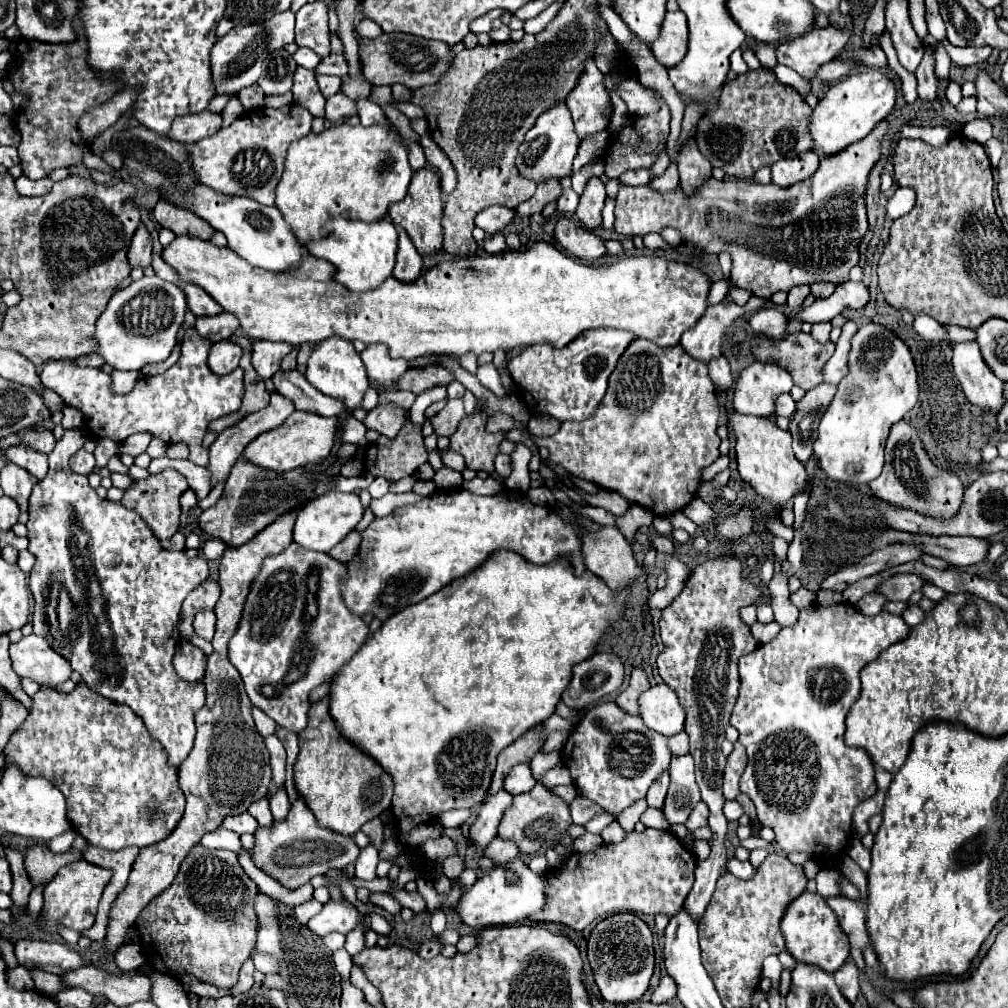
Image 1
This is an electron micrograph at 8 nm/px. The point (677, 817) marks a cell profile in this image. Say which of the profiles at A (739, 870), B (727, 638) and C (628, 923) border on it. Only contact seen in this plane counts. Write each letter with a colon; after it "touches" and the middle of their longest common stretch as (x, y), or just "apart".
A: apart
B: touches (694, 775)
C: apart

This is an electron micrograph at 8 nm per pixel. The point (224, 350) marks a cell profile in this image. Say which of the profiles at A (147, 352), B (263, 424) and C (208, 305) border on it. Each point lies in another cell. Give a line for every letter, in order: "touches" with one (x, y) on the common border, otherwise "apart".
A: apart
B: apart
C: apart

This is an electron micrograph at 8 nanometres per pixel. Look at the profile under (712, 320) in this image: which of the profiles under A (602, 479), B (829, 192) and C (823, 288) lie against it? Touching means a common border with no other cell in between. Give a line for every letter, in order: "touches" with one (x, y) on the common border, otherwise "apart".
A: touches (691, 355)
B: touches (759, 297)
C: apart

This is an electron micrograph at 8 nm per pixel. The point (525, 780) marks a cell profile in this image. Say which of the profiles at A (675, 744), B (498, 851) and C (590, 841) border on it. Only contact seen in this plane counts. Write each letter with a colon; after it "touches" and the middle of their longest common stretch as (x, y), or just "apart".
A: apart
B: apart
C: apart

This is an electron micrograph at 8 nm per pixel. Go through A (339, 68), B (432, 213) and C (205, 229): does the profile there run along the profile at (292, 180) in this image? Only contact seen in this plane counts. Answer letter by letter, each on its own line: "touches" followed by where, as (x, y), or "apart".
A: apart
B: touches (405, 194)
C: apart

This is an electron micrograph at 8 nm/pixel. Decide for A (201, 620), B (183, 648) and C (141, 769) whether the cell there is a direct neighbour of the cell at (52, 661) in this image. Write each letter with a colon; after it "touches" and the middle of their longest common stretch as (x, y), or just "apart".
A: apart
B: apart
C: touches (48, 685)

